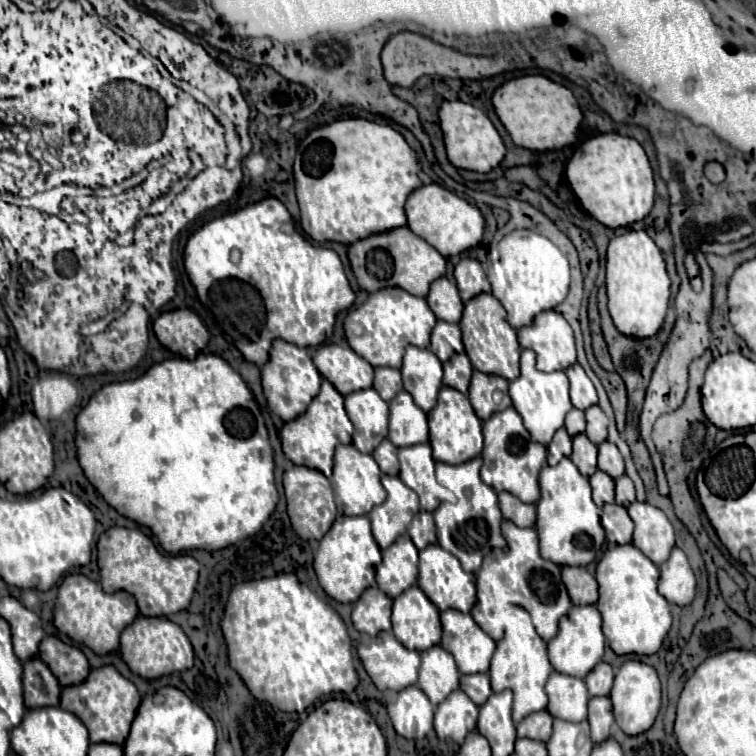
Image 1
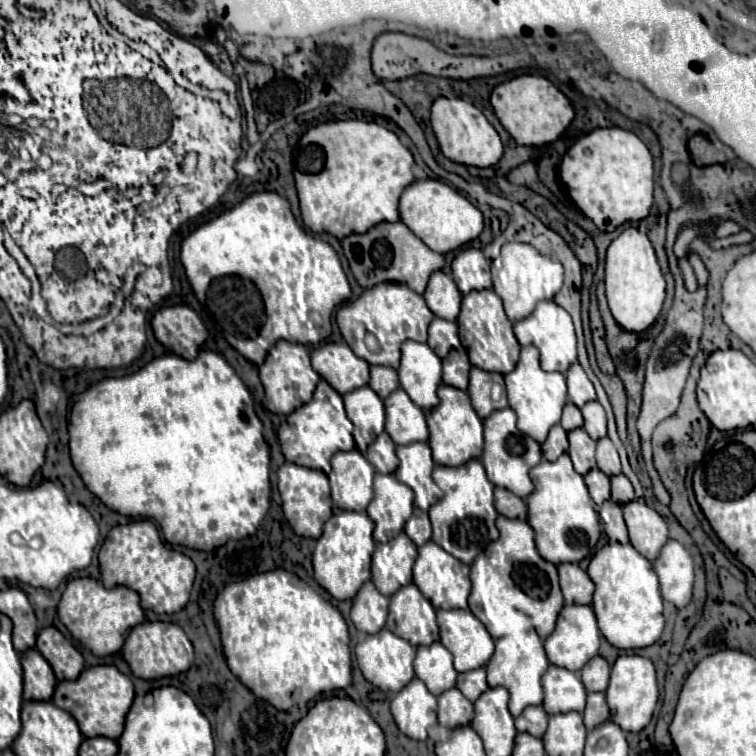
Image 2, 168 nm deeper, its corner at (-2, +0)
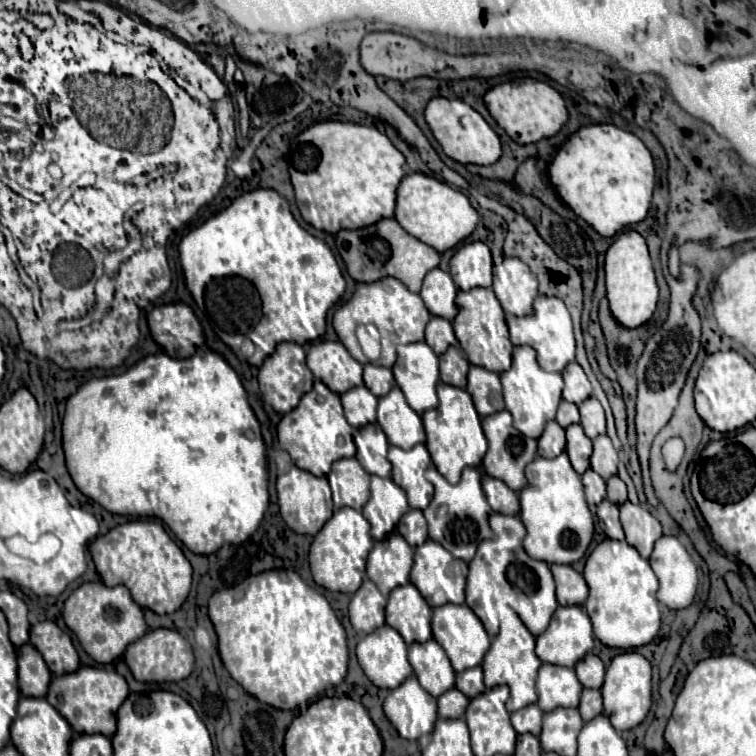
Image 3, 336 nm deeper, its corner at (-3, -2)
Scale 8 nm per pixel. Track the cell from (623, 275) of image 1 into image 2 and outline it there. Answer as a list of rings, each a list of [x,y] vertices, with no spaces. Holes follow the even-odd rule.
[[[628,227],[610,243],[606,252],[604,284],[610,311],[616,323],[626,331],[642,333],[658,319],[666,297],[666,281],[654,247],[644,233]]]

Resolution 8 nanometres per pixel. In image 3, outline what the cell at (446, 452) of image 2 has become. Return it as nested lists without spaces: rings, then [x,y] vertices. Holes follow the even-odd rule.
[[[439,383],[437,387],[439,405],[435,409],[429,409],[421,415],[423,427],[425,427],[425,445],[433,459],[433,465],[437,471],[449,481],[457,483],[461,479],[461,471],[465,467],[479,467],[481,459],[487,451],[487,439],[481,429],[481,419],[473,407],[471,395],[465,389],[451,387],[447,383]]]

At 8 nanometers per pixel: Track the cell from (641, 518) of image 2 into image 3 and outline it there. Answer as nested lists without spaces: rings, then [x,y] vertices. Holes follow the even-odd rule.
[[[631,501],[619,505],[621,509],[621,525],[625,531],[625,541],[639,551],[641,557],[649,557],[655,541],[663,535],[661,523],[641,505],[633,505]]]

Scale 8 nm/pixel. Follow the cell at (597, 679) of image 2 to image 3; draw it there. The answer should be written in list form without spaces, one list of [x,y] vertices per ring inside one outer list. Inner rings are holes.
[[[587,653],[575,665],[575,673],[577,673],[577,679],[581,681],[583,687],[599,689],[603,685],[603,679],[605,679],[605,665],[603,665],[603,661],[597,655]]]

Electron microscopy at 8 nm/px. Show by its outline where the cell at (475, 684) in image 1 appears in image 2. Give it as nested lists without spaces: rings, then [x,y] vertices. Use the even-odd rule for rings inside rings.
[[[474,669],[474,671],[460,673],[460,675],[458,675],[456,687],[464,693],[466,699],[476,701],[476,699],[488,689],[488,683],[486,683],[486,671],[484,671],[484,669]]]

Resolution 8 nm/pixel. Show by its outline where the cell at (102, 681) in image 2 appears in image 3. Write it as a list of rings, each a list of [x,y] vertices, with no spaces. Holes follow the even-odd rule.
[[[81,665],[73,673],[51,679],[47,701],[67,719],[75,733],[101,733],[113,737],[117,725],[115,711],[119,709],[123,699],[127,699],[127,695],[129,695],[127,681],[117,671]]]

